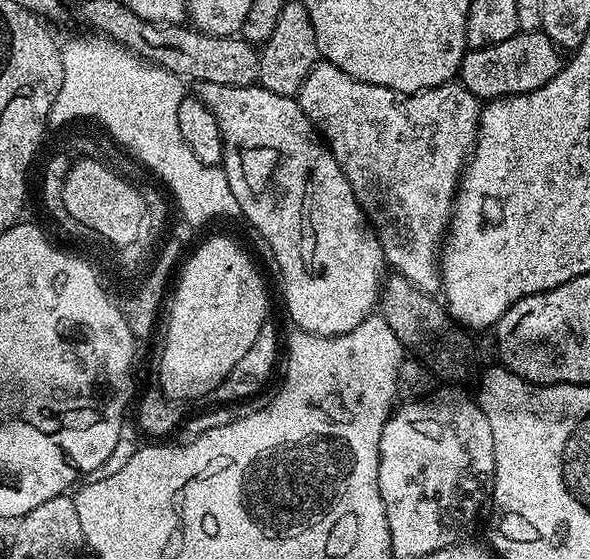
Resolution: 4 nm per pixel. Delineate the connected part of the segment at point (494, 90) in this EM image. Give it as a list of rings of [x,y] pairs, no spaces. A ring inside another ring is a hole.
[[[542,30],[520,31],[498,45],[469,49],[464,53],[460,66],[459,82],[481,101],[503,99],[505,95],[521,95],[542,89],[562,66],[561,48],[552,43]]]

